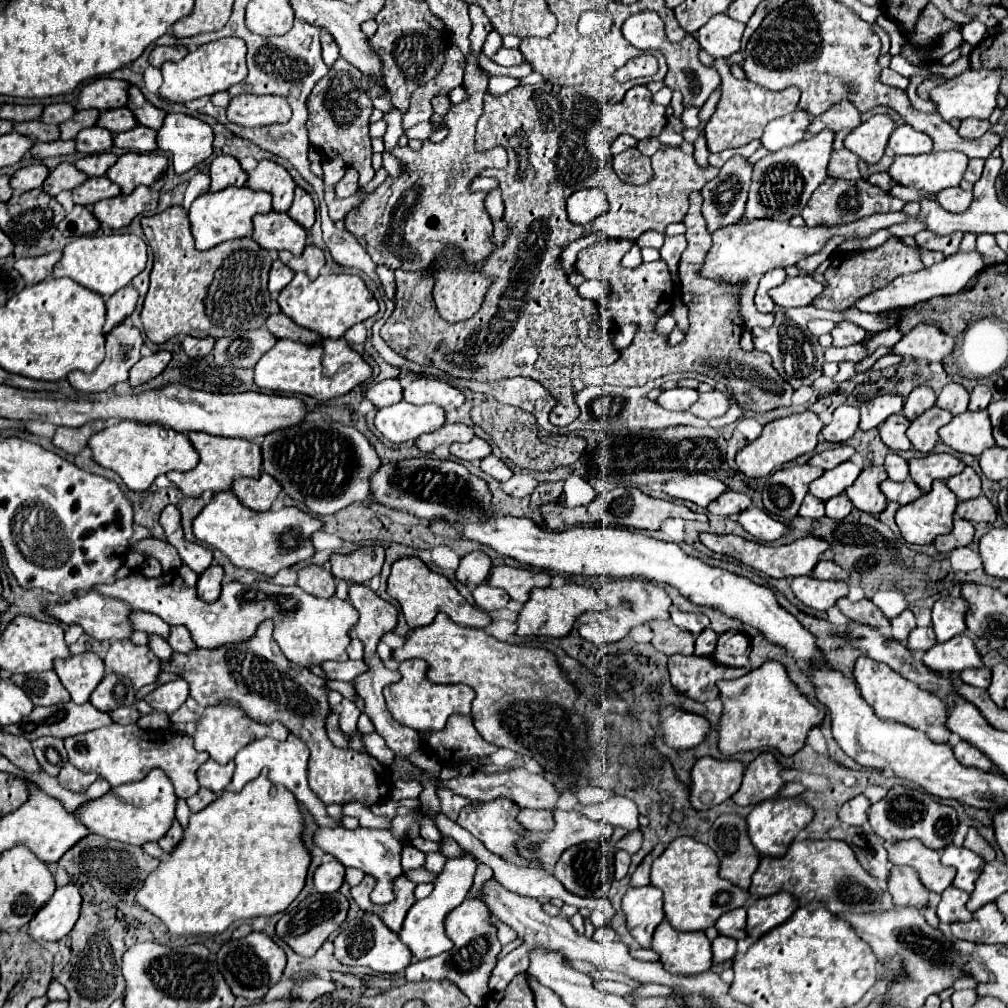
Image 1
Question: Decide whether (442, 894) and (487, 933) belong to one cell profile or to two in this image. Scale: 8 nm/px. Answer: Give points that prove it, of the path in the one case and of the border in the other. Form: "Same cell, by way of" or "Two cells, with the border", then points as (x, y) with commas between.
Two cells, with the border (420, 961), (438, 956), (439, 954), (449, 953), (452, 950), (453, 941), (446, 933), (445, 920), (449, 912), (452, 912), (469, 895)

